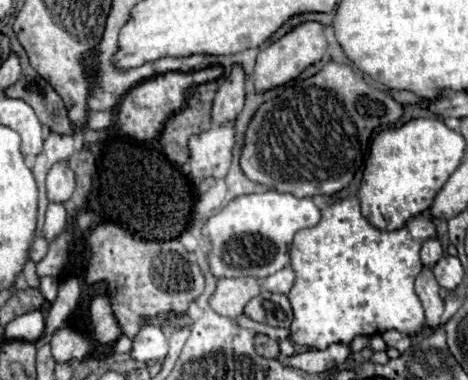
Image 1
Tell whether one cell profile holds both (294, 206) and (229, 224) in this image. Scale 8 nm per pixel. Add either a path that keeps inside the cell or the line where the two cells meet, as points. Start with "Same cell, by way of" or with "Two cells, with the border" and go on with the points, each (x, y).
Same cell, by way of (259, 209)

